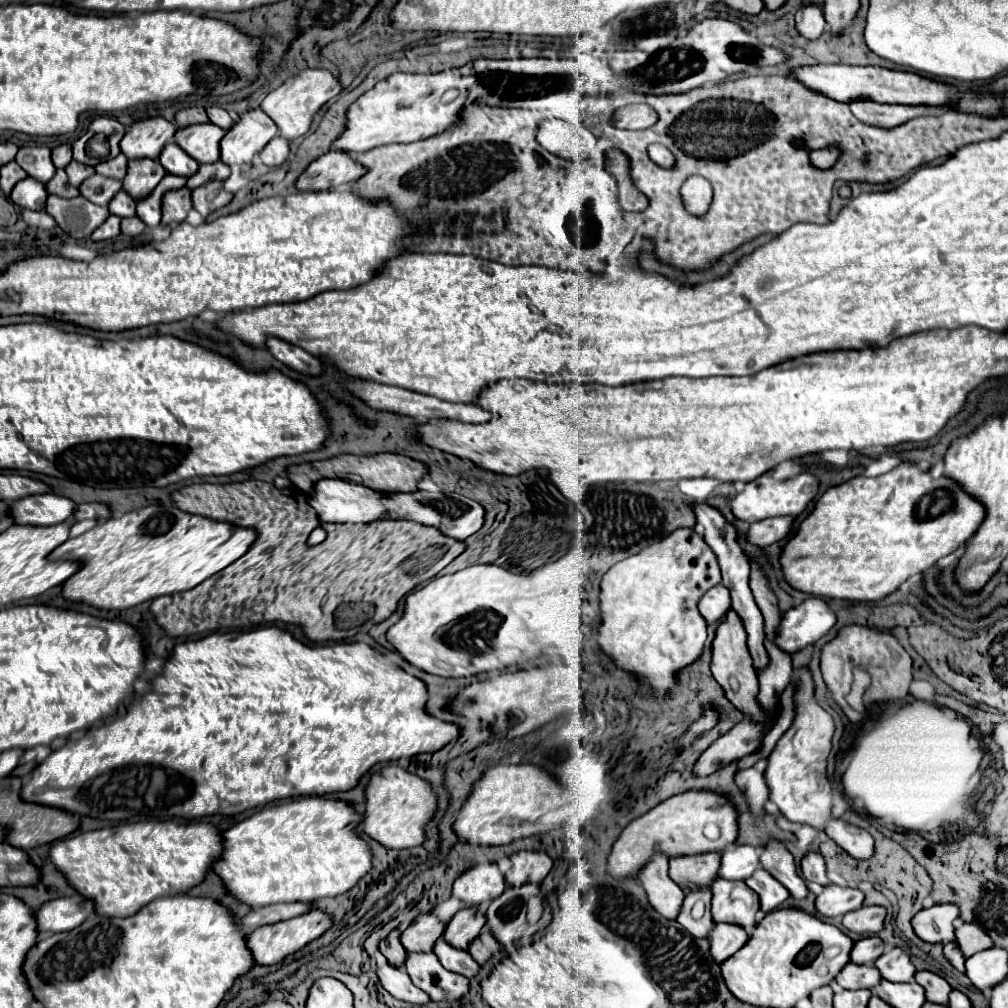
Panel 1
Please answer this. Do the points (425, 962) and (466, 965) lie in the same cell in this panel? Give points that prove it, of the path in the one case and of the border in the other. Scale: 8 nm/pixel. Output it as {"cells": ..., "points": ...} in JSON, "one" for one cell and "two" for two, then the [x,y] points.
{"cells":"two","points":[[433,952],[435,952],[441,965],[448,972],[462,975],[470,980]]}

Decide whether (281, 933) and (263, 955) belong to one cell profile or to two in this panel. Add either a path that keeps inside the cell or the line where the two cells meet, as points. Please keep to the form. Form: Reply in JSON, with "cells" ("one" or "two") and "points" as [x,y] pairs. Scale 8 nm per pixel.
{"cells":"one","points":[[276,947]]}

